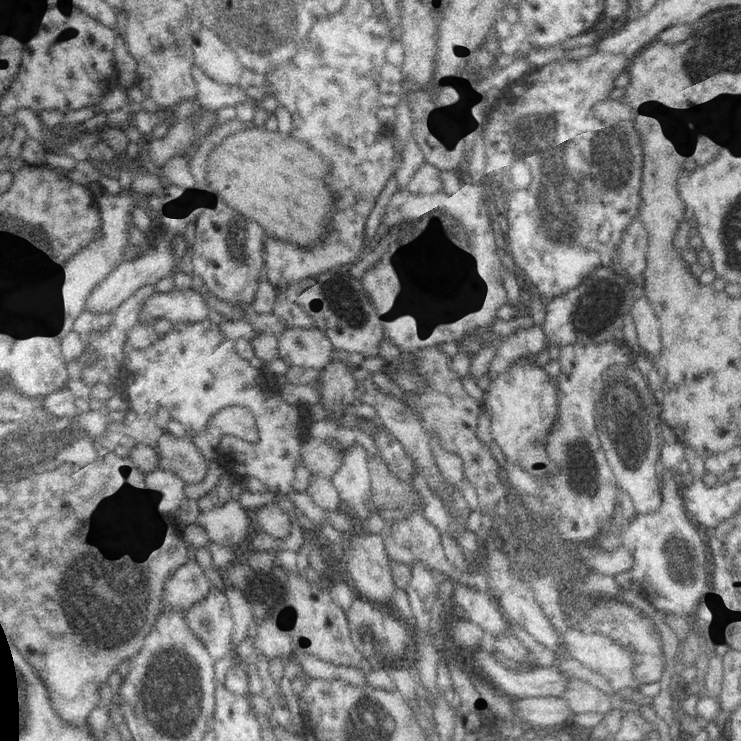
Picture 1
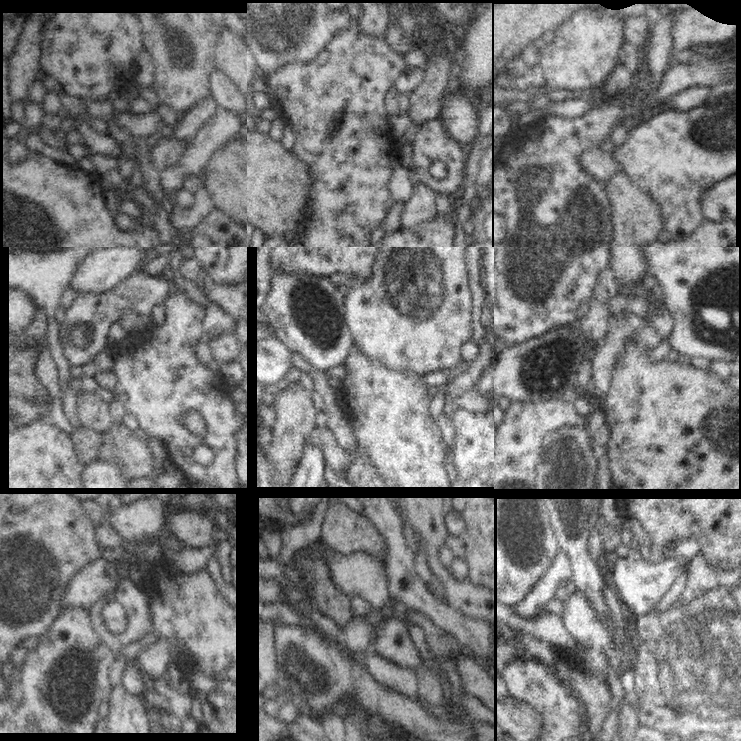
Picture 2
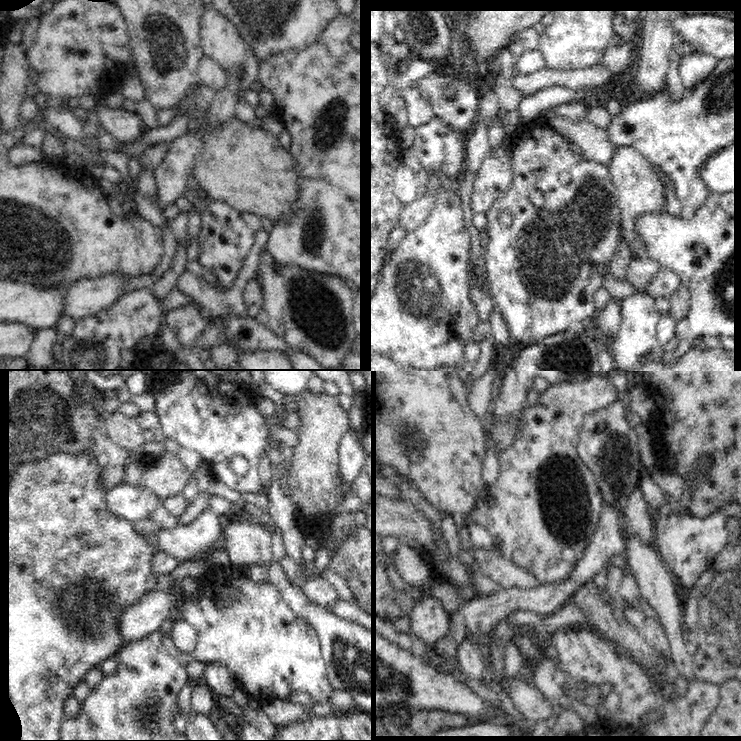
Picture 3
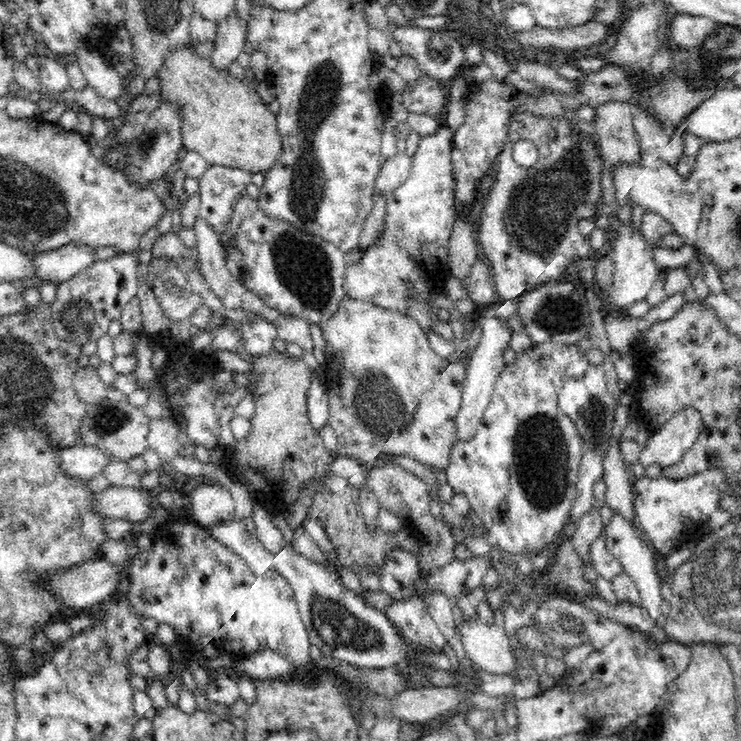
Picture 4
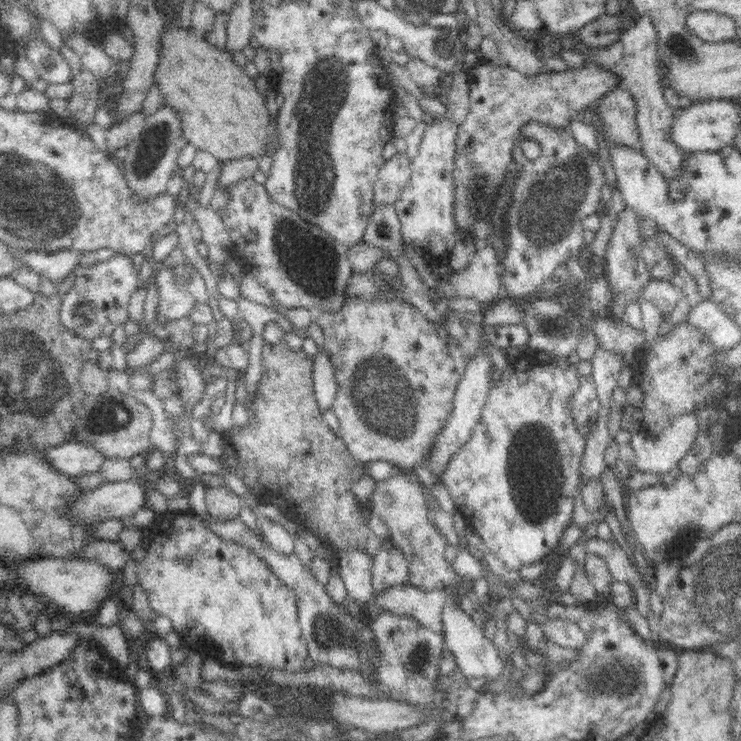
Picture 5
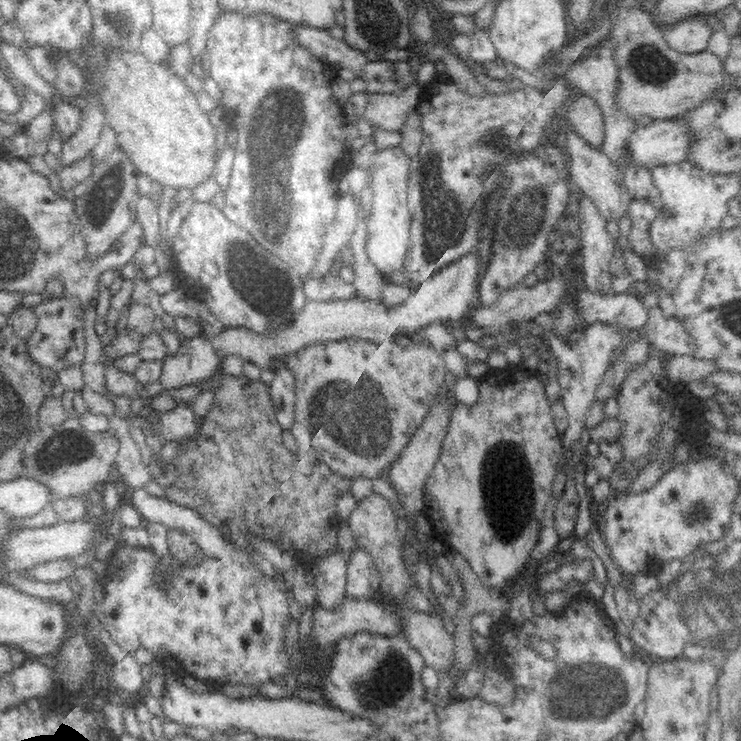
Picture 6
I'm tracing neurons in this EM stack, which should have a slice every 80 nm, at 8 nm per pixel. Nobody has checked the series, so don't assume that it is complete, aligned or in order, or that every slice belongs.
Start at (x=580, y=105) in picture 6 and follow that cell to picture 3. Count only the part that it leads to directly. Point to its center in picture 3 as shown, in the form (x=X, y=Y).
(x=640, y=192)

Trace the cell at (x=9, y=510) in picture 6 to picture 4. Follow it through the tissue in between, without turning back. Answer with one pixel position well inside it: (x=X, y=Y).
(x=80, y=462)

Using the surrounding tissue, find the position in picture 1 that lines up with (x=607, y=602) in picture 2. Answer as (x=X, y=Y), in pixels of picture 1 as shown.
(x=677, y=533)

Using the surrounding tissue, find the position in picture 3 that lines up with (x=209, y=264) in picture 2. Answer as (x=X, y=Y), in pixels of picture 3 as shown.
(x=209, y=273)

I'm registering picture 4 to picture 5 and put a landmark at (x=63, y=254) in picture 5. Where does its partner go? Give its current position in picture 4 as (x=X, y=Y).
(x=57, y=260)

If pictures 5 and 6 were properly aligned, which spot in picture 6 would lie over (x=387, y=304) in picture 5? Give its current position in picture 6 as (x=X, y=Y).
(x=346, y=333)

